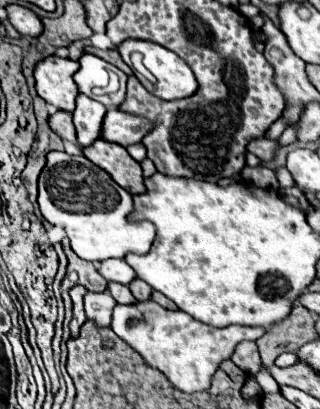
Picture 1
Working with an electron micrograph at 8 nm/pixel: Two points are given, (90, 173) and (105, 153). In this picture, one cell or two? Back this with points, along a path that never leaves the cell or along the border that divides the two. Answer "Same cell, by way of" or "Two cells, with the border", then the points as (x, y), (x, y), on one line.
Two cells, with the border (83, 154), (92, 164), (96, 164), (96, 166), (105, 170), (116, 184), (127, 190), (133, 197)

